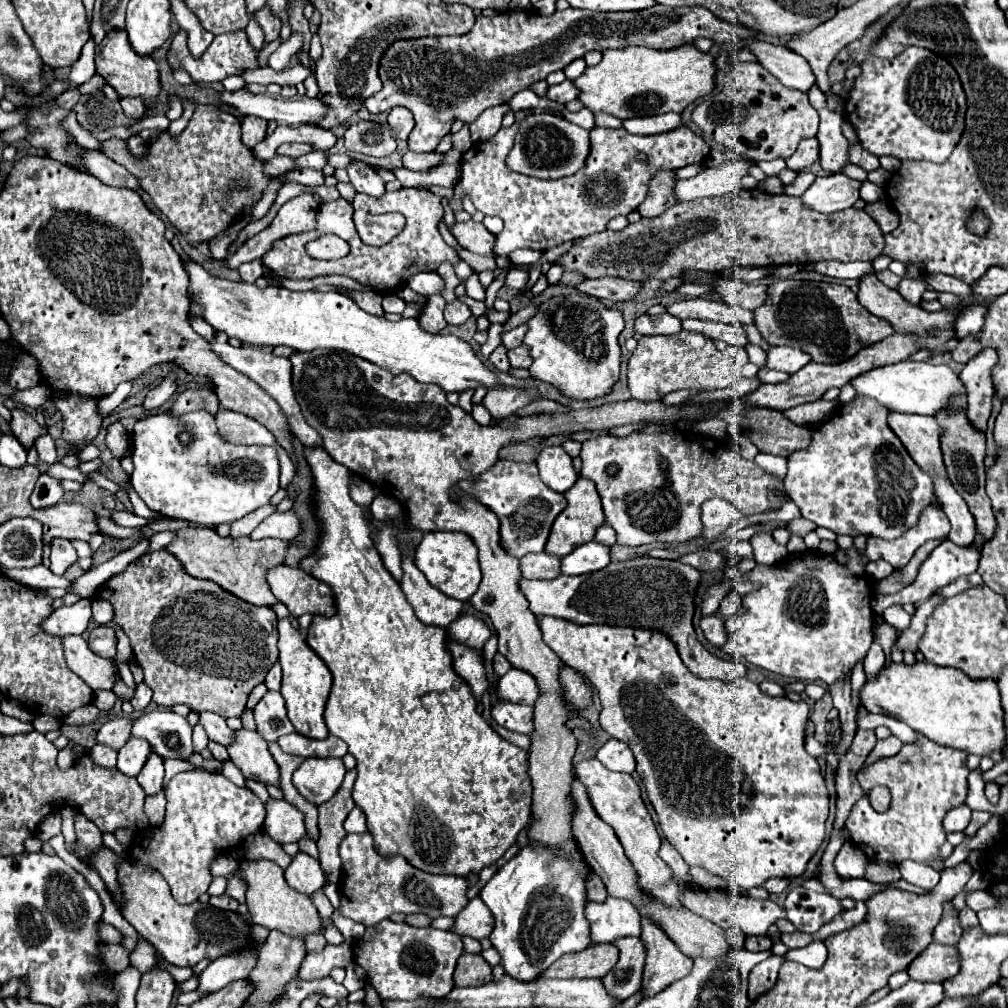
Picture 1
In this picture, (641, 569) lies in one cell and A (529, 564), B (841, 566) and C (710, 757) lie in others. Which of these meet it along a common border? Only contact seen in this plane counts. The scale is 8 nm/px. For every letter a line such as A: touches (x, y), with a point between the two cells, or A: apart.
A: touches (542, 579)
B: touches (738, 658)
C: touches (649, 630)

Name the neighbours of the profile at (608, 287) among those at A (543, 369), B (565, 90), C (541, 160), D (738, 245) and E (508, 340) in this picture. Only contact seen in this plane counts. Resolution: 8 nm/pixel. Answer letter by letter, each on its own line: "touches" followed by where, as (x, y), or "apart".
A: touches (590, 295)
B: apart
C: apart
D: touches (615, 277)
E: apart

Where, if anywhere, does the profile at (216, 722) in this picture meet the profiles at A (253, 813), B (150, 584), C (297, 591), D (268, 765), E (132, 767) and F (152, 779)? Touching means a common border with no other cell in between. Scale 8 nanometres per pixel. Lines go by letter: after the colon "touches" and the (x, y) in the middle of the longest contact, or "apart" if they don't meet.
A: apart
B: touches (214, 712)
C: apart
D: touches (232, 740)
E: apart
F: apart

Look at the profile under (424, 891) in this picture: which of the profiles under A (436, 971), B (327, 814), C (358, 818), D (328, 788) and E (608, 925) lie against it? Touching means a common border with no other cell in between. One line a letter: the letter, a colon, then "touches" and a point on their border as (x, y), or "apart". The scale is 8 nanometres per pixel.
A: touches (377, 923)
B: touches (340, 858)
C: touches (357, 832)
D: apart
E: apart

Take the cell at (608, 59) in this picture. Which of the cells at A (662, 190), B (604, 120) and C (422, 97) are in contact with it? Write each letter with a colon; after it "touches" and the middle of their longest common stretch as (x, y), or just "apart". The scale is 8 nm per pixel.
A: apart
B: touches (609, 114)
C: touches (648, 47)

